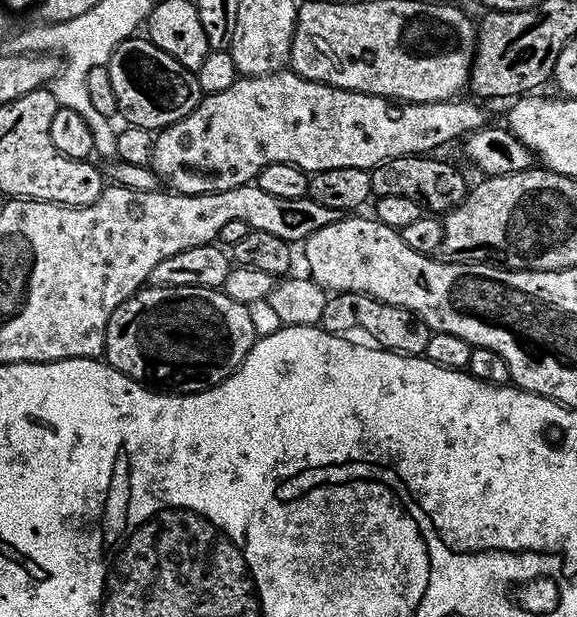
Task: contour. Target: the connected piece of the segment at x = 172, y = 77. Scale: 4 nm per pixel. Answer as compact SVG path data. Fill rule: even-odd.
M131 38L122 43L110 53L106 60L106 67L110 74L110 82L114 86L116 95L115 103L119 105L131 127L139 131L161 132L177 124L179 120L185 120L193 110L200 105L202 93L200 90L200 77L186 66L182 66L180 60L170 58L166 50L154 46L147 38Z

